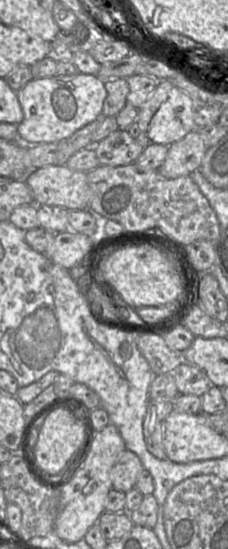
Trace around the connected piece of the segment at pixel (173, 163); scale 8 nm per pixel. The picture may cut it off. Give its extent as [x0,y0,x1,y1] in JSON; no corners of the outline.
[157,130,207,179]

